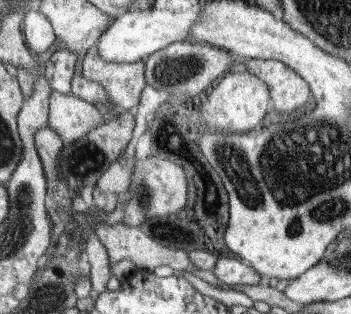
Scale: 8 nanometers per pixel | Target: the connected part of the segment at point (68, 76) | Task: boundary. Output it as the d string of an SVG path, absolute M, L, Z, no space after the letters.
M58 49L46 61L44 74L49 80L52 92L68 94L71 91L71 81L74 76L78 54L68 49Z

